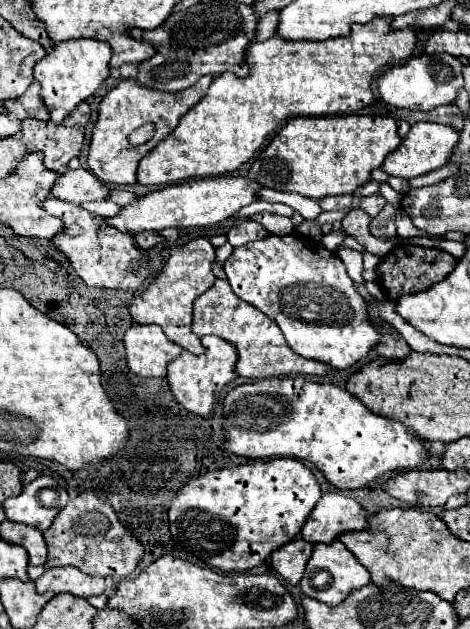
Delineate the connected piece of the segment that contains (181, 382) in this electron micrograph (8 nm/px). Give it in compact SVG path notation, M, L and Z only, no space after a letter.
M207 335L201 339L205 353L193 355L189 351L183 351L175 361L167 365L167 379L171 383L171 391L175 399L191 413L201 417L213 415L213 397L217 397L223 387L231 381L235 381L235 363L237 363L237 351L231 347L231 343L225 343L225 339L219 339L215 335Z

